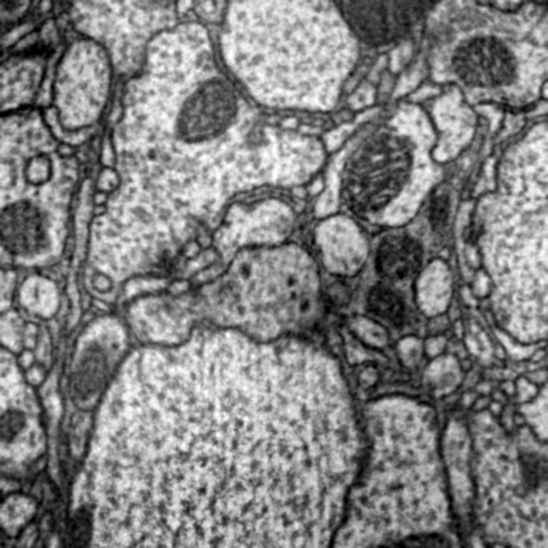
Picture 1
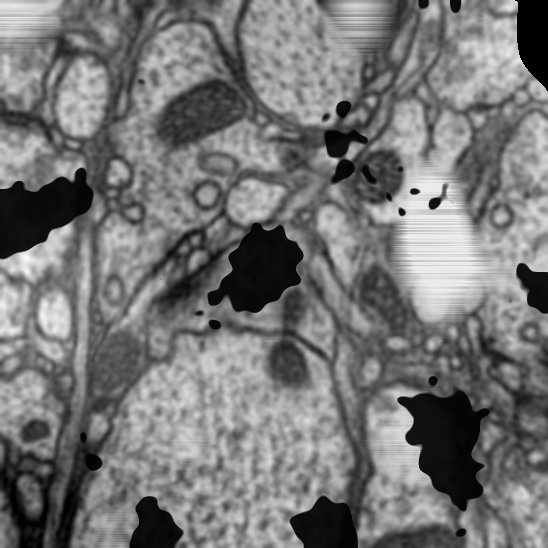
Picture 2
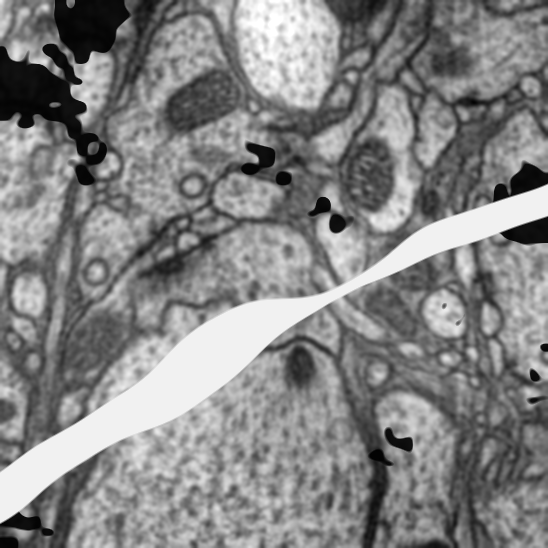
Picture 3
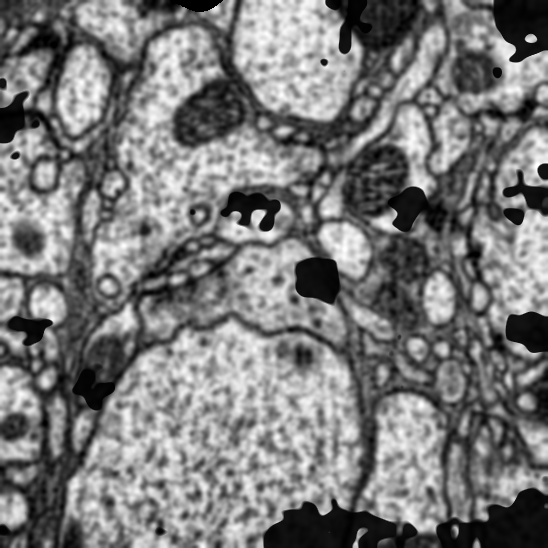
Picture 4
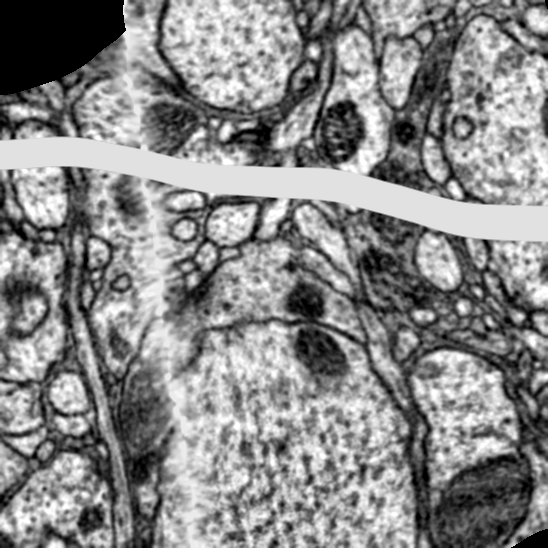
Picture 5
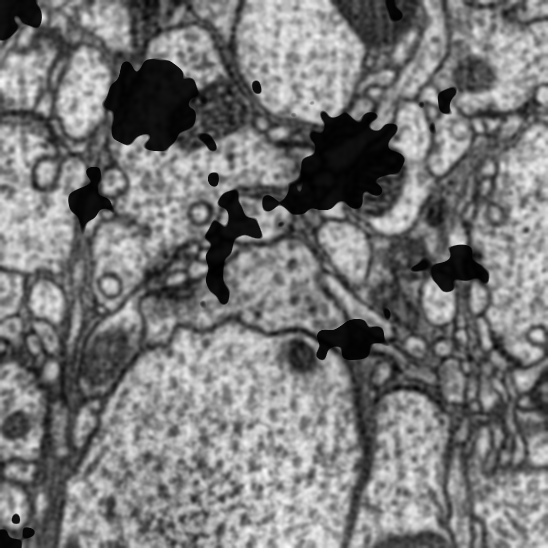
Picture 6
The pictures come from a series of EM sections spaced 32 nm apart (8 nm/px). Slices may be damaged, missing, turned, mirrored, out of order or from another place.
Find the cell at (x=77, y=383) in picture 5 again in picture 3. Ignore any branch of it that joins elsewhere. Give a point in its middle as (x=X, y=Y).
(x=29, y=294)

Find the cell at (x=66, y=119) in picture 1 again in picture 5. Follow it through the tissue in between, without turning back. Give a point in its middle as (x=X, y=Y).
(x=39, y=179)

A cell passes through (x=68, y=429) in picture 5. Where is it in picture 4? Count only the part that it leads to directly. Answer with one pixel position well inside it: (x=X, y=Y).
(x=52, y=347)

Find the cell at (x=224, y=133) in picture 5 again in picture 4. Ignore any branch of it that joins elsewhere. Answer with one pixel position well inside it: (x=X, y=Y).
(x=282, y=132)

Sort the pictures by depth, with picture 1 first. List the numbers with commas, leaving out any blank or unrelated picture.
1, 4, 6, 3, 2, 5

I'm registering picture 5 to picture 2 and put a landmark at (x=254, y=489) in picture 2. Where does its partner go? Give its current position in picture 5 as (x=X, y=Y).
(x=312, y=494)

